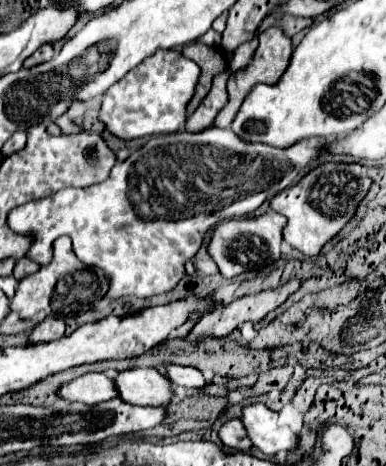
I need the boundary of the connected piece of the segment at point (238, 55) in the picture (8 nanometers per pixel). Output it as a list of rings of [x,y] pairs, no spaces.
[[[256,29],[256,33],[254,33],[254,37],[252,37],[252,41],[248,41],[248,43],[244,43],[244,45],[240,45],[238,49],[234,49],[232,51],[232,61],[230,61],[230,73],[236,73],[236,71],[240,71],[240,69],[244,69],[250,61],[252,61],[252,57],[254,57],[254,51],[256,51],[256,47],[258,47],[258,29]]]

